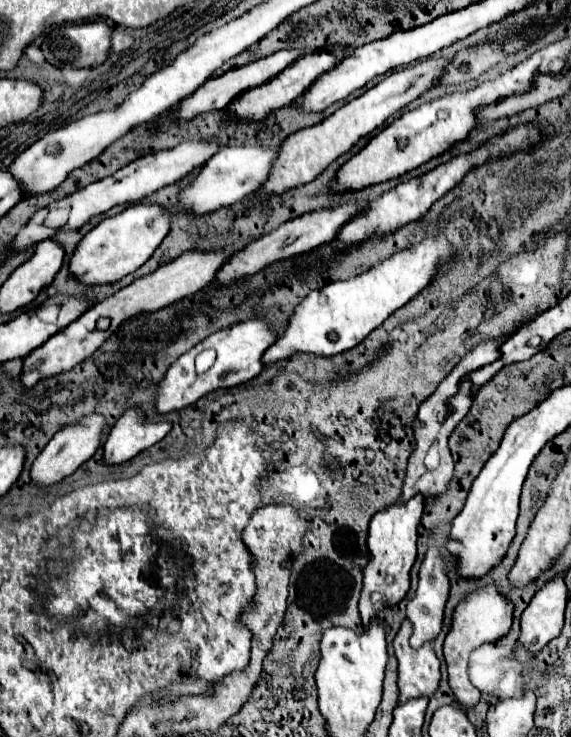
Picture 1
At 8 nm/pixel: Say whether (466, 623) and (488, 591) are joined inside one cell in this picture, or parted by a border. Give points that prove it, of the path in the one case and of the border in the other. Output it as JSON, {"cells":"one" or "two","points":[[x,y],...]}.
{"cells":"one","points":[[481,607]]}

